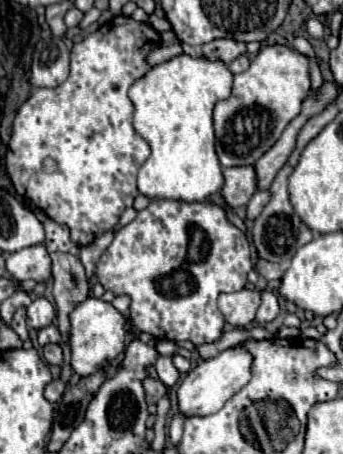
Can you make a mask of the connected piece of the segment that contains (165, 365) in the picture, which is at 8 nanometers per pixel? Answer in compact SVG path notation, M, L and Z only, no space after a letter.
M158 357L156 359L156 363L154 363L154 367L156 367L156 371L158 371L158 379L168 387L168 389L172 389L174 387L174 383L178 381L178 369L174 367L174 363L172 363L172 357Z

